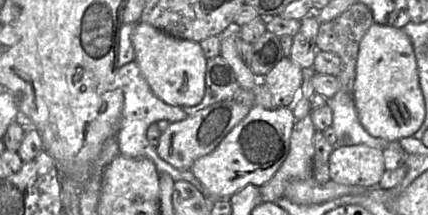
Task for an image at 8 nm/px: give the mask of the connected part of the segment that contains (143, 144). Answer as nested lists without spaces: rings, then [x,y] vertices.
[[[135,61],[117,68],[116,70],[116,84],[121,88],[124,95],[124,104],[120,118],[120,128],[116,135],[119,151],[121,155],[128,158],[147,158],[151,160],[158,172],[169,174],[173,180],[187,181],[194,185],[197,190],[205,194],[205,190],[201,182],[192,174],[190,170],[179,170],[165,162],[159,157],[156,147],[152,146],[146,137],[147,128],[152,123],[160,120],[166,120],[170,123],[184,120],[188,115],[182,110],[180,106],[172,106],[161,99],[159,99],[151,90],[147,81]]]

